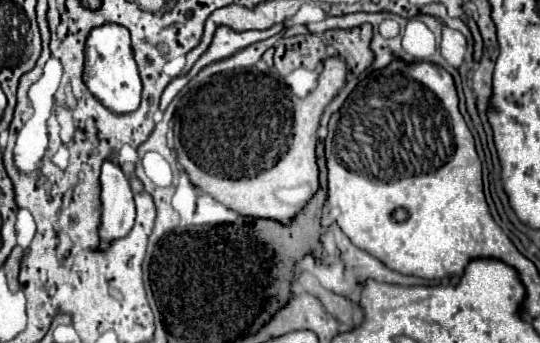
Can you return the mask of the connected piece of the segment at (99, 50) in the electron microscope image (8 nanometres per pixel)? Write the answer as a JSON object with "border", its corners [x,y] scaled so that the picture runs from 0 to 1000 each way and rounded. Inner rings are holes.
{"border":[[[193,70],[167,93],[159,117],[159,187],[156,245],[204,327],[237,332],[256,321],[263,286],[263,233],[241,134],[241,93],[219,70]]]}

